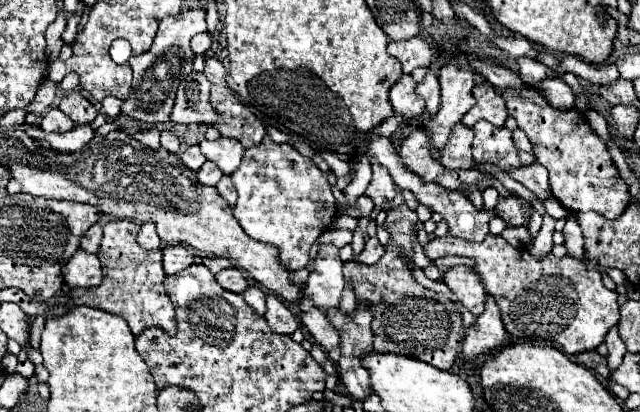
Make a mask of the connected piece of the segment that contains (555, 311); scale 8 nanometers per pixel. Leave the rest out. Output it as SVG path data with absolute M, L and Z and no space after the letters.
M446 234L432 238L422 248L428 260L442 256L474 258L474 270L478 270L486 292L490 292L500 306L506 332L524 342L556 346L564 354L580 354L596 350L608 330L620 320L618 294L602 284L600 270L588 268L586 262L572 256L558 260L554 254L548 254L536 260L526 248L514 248L502 236L494 234L488 234L482 242L468 242Z

